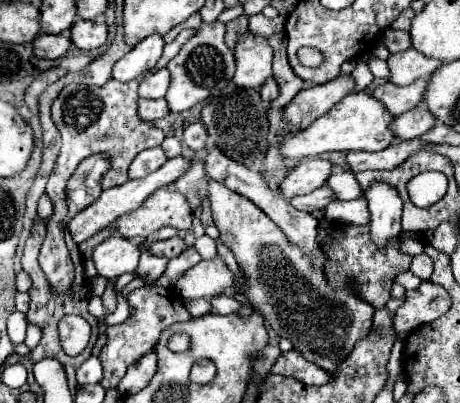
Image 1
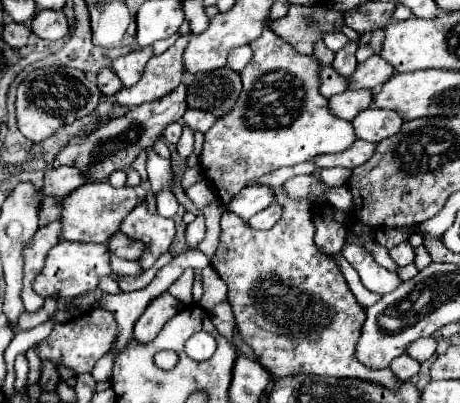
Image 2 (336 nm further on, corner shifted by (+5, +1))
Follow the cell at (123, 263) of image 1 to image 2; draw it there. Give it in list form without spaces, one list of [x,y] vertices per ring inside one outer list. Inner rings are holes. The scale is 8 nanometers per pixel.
[[[61,241],[59,245],[55,245],[47,257],[47,267],[43,269],[43,273],[35,279],[33,291],[41,297],[49,297],[49,295],[59,295],[61,301],[89,293],[97,287],[99,279],[103,275],[139,276],[144,270],[137,261],[127,261],[109,253],[109,247],[105,243],[75,243],[75,241]]]

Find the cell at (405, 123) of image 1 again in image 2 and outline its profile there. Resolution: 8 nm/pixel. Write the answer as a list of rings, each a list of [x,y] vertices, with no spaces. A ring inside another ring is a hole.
[[[377,107],[365,109],[353,119],[357,137],[363,141],[375,141],[375,143],[399,133],[401,125],[403,125],[403,119],[399,117],[399,113],[377,109]]]

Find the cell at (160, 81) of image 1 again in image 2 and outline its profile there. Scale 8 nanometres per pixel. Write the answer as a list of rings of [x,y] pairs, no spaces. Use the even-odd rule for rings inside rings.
[[[147,47],[147,49],[135,49],[119,59],[113,61],[113,71],[119,75],[119,79],[123,81],[125,87],[131,87],[135,85],[141,75],[143,75],[143,69],[147,65],[147,61],[153,57],[153,49]]]

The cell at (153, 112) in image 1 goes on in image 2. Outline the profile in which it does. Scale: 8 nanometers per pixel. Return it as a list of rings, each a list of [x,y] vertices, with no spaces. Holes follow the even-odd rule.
[[[105,69],[103,73],[97,75],[97,85],[99,85],[101,93],[107,95],[107,97],[109,97],[109,95],[115,95],[115,93],[119,93],[119,91],[123,89],[121,79],[119,79],[111,69]]]

